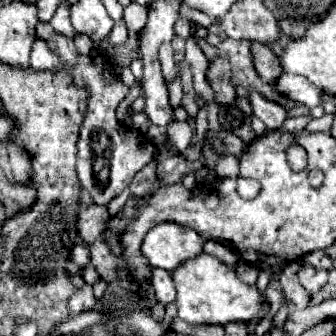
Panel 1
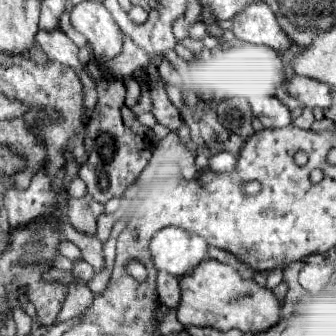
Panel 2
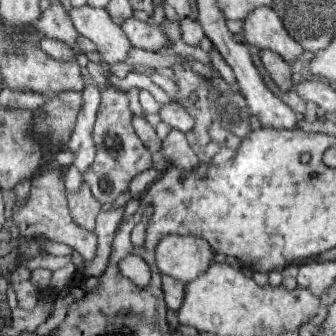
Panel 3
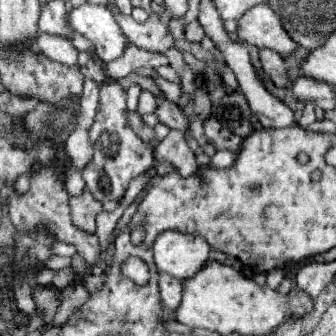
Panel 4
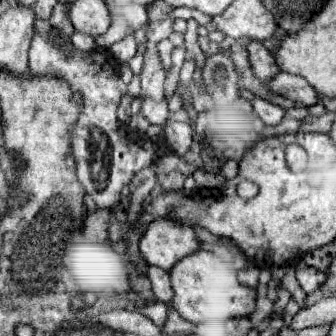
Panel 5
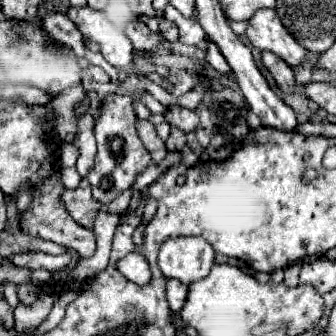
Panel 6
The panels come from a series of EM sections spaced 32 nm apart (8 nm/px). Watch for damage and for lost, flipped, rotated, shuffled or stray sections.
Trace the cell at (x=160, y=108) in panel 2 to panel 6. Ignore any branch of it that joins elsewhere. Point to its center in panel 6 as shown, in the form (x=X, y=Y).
(x=187, y=120)

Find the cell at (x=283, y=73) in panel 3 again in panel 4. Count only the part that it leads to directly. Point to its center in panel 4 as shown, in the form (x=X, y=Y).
(x=273, y=63)

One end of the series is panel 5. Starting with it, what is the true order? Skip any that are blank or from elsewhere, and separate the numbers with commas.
5, 1, 2, 4, 3, 6

